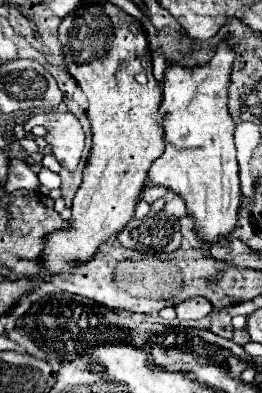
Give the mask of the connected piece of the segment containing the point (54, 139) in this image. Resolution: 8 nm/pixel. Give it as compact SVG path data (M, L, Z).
M43 112L35 114L29 122L25 122L25 130L31 132L33 126L47 128L47 144L53 146L53 156L61 162L63 168L75 170L79 166L83 154L85 132L81 122L71 112Z

